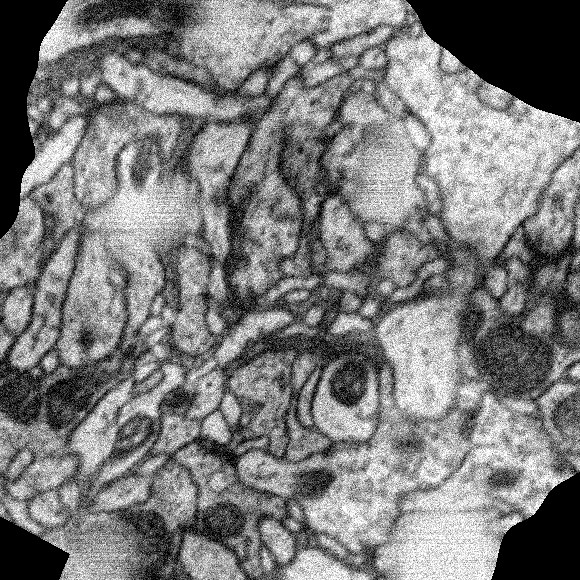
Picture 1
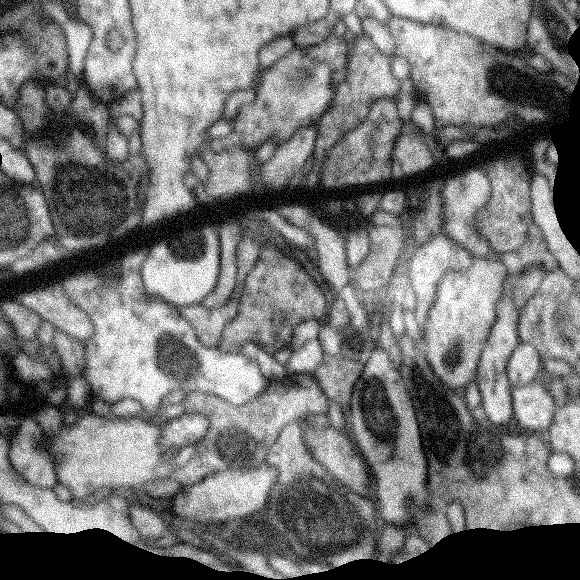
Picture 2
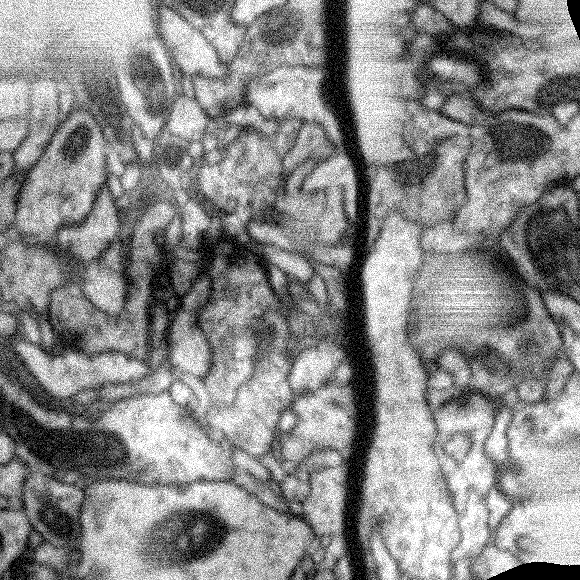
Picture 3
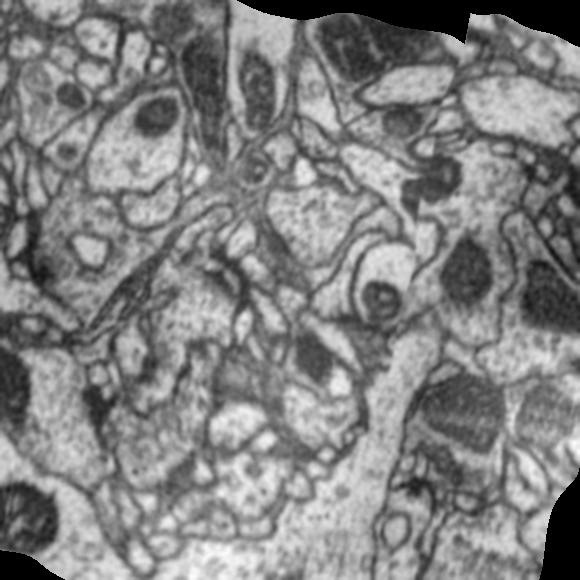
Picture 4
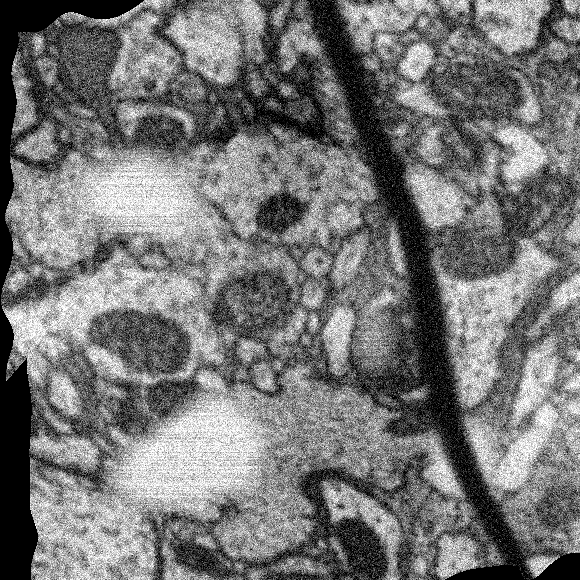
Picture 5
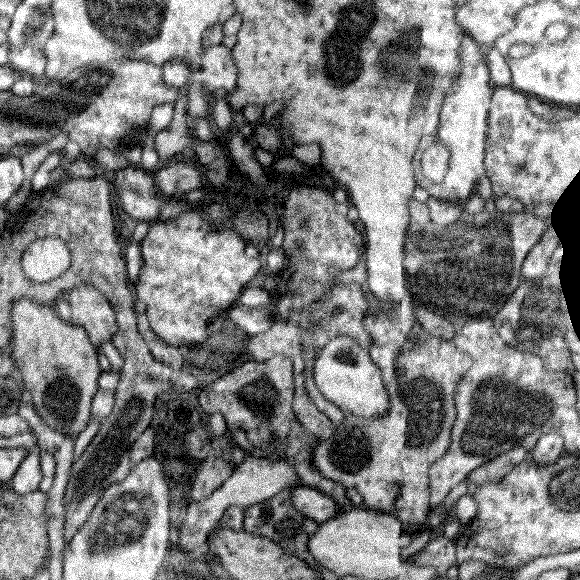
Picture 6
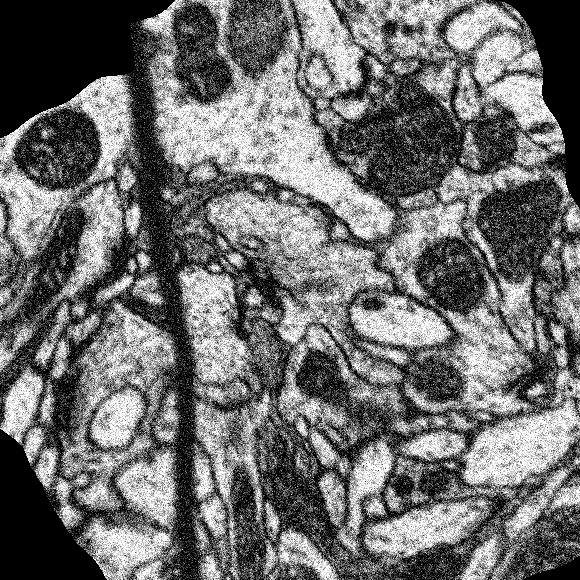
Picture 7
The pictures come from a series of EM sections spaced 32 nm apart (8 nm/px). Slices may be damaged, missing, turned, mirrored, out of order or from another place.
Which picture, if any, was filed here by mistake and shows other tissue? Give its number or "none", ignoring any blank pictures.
5

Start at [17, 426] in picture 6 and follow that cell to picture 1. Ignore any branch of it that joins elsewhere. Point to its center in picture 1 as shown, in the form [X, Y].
[16, 313]

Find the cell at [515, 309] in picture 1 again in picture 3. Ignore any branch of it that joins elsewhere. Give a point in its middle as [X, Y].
[450, 360]

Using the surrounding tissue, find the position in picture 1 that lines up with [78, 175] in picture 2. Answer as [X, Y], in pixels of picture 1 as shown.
[534, 347]

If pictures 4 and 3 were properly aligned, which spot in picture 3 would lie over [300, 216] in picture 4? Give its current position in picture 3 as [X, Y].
[232, 179]

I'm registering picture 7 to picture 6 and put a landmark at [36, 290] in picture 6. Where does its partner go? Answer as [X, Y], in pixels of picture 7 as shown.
[131, 450]

